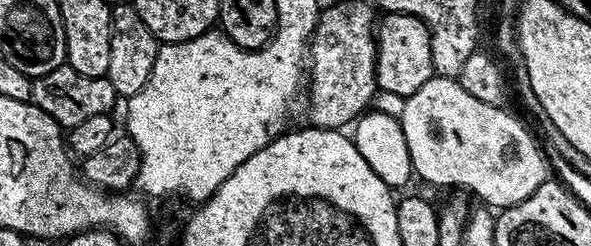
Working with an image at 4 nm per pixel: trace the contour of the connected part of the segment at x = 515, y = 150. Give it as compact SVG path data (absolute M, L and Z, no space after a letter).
M435 75L428 80L426 84L414 93L408 99L405 99L403 112L400 117L403 131L405 132L406 142L408 144L408 150L411 154L411 164L413 173L419 178L419 176L426 182L434 186L464 186L470 191L474 192L479 198L484 201L487 207L501 210L508 206L513 206L516 203L520 203L524 199L528 199L530 195L537 190L538 187L545 181L547 181L548 174L546 174L546 162L531 134L524 128L523 124L510 113L506 112L505 107L501 105L496 106L492 104L486 104L485 101L477 100L474 96L470 95L470 92L466 92L462 88L460 82L457 79L446 78L440 75Z

